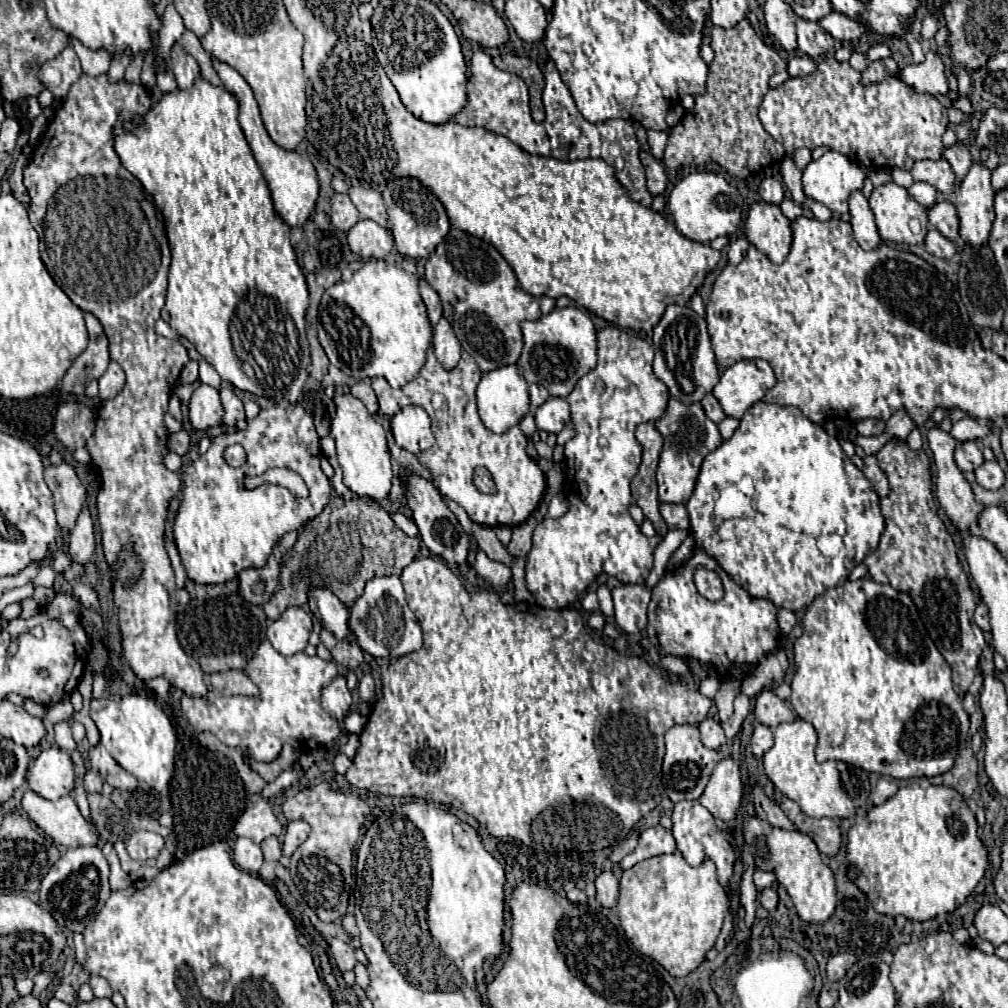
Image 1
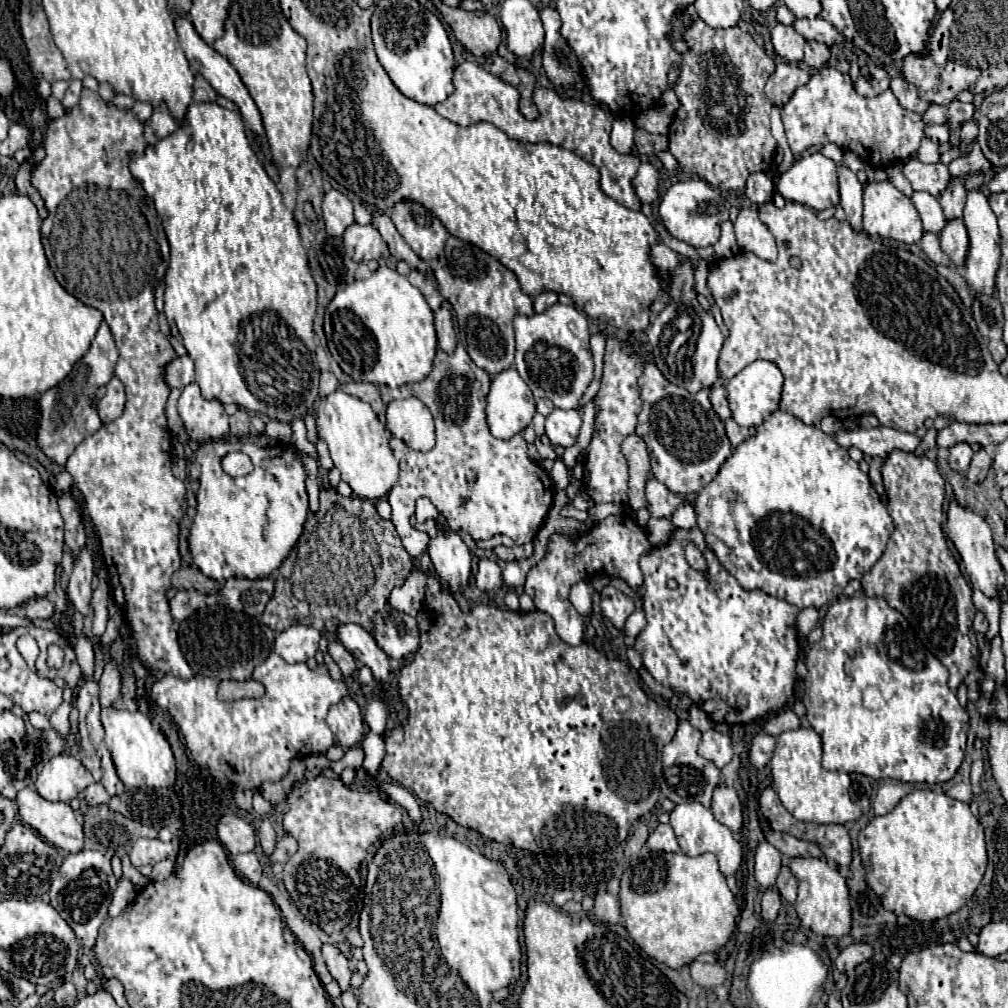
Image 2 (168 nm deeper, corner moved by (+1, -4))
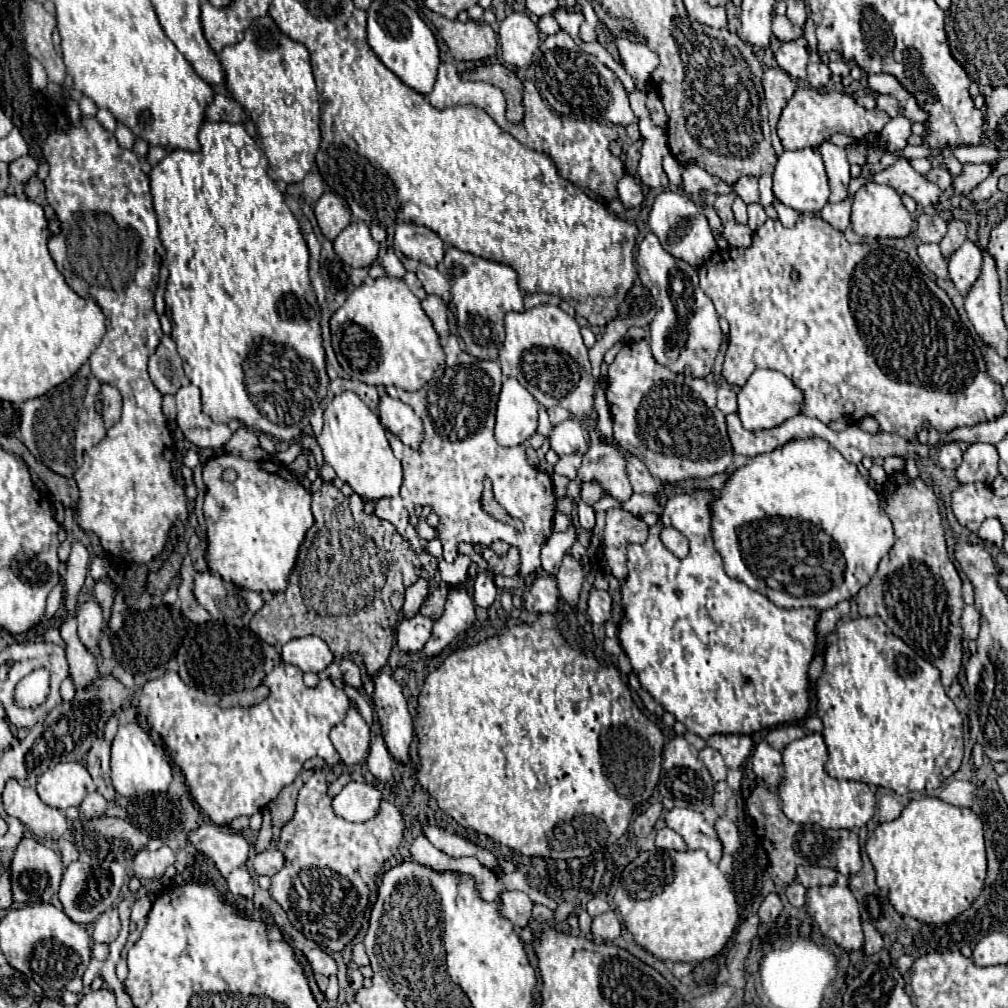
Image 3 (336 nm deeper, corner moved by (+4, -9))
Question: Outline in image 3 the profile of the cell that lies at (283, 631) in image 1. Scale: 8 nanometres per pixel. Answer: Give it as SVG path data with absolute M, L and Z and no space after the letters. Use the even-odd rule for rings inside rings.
M298 637L298 639L292 639L290 643L280 647L280 655L282 655L284 663L296 665L304 673L306 671L318 673L318 671L326 669L332 663L332 659L334 659L332 651L328 649L328 645L320 637Z

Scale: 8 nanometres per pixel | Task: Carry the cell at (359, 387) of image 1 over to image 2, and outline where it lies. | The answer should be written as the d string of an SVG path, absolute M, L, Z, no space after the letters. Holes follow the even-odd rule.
M347 382L347 384L341 384L341 390L361 398L363 402L369 402L373 406L373 410L383 418L385 404L383 404L383 400L379 396L379 388L375 384L369 384L369 382Z

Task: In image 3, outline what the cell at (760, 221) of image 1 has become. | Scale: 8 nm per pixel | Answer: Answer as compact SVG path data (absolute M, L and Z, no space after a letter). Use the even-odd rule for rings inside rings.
M728 221L724 225L724 237L730 241L732 247L750 247L752 245L752 231L748 225L740 225L736 221Z

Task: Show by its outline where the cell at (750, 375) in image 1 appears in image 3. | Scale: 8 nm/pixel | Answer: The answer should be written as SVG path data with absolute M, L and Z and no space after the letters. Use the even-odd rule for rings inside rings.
M756 369L736 395L738 395L738 417L742 421L742 427L750 431L776 427L778 423L798 415L802 405L802 391L798 391L798 387L794 387L794 383L790 383L786 375L772 369Z

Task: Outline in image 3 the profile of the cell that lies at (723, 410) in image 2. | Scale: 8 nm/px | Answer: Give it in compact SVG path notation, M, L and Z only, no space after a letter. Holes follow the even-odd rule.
M720 385L718 389L718 409L724 413L724 415L730 415L730 413L736 413L736 393L730 389L730 385Z

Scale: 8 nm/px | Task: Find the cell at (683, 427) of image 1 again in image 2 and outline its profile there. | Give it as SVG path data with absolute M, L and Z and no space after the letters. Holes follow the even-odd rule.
M629 340L623 342L623 350L627 354L633 354L637 358L643 360L643 374L639 378L639 394L641 394L641 414L637 416L637 430L635 434L641 436L647 444L647 450L651 454L651 472L653 476L663 482L671 492L675 494L695 494L701 488L705 488L719 472L721 464L731 456L733 448L729 444L729 438L725 434L725 424L721 422L721 418L717 418L711 402L709 402L709 388L699 390L697 394L689 394L689 390L681 388L681 386L673 386L663 374L661 370L657 370L655 362L645 362L645 356L637 350L641 350L643 344L639 348L635 348Z

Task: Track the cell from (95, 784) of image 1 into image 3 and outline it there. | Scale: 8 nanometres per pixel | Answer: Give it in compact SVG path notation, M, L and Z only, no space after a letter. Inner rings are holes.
M90 793L88 797L84 797L84 801L80 803L80 811L88 817L88 819L94 819L94 817L102 817L104 811L106 811L106 799L100 795L100 793Z

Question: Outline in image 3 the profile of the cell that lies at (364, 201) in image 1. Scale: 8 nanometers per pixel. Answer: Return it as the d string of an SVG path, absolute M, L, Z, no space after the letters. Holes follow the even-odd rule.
M402 257L402 265L406 267L406 271L414 271L418 275L418 279L422 281L424 289L428 295L438 295L442 297L446 303L450 301L450 293L448 293L448 283L446 279L442 277L442 273L438 275L438 269L432 269L428 265L420 265L420 261L414 261L410 257Z

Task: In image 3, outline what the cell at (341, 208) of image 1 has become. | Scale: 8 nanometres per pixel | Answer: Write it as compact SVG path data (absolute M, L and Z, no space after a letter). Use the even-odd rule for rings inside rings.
M324 193L316 203L316 219L326 239L334 241L342 229L352 221L352 213L340 195Z

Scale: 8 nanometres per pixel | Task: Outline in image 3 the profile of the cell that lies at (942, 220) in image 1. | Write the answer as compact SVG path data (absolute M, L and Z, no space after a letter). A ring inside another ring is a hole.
M966 239L948 259L950 279L962 295L966 295L970 283L974 283L974 279L978 277L978 267L982 267L982 251L978 245Z

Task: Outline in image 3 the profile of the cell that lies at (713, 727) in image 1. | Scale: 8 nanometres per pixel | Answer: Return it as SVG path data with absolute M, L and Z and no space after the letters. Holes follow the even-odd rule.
M704 747L700 751L700 759L708 767L714 781L724 781L726 779L726 765L724 765L724 759L722 759L720 751L716 751L712 747Z

